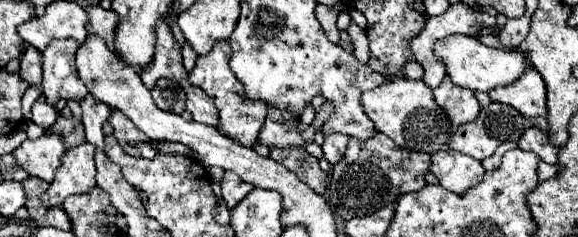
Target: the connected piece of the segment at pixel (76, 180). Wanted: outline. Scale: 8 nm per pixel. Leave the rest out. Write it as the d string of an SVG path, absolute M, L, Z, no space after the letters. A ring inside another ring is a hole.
M82 143L74 149L66 149L62 165L56 171L56 179L50 183L48 191L40 197L40 201L48 207L62 205L66 197L90 191L96 185L94 177L94 145Z

